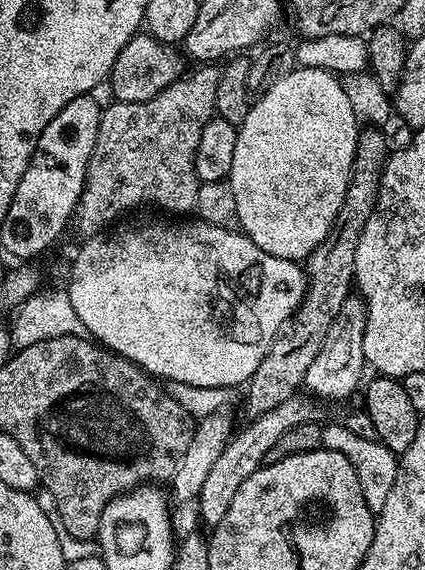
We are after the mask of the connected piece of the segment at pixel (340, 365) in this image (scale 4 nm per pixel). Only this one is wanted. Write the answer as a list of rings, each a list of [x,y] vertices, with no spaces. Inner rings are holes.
[[[358,295],[348,296],[341,306],[341,314],[333,318],[333,326],[329,326],[329,334],[325,334],[325,342],[321,342],[321,350],[317,350],[317,358],[313,358],[313,366],[309,366],[309,374],[305,374],[305,388],[312,397],[323,400],[343,400],[355,391],[360,391],[364,383],[363,368],[367,364],[365,358],[365,322],[367,306]]]

